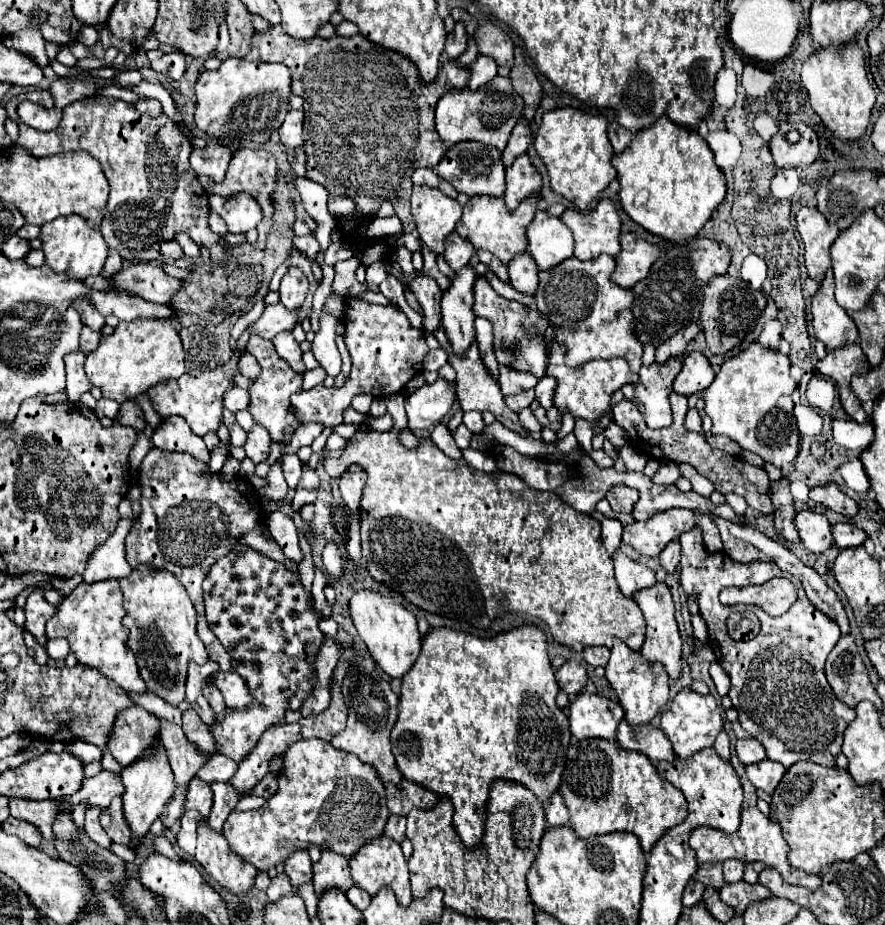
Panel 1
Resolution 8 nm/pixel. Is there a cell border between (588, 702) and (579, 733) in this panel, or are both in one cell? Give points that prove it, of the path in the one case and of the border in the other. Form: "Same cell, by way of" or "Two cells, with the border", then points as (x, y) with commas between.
Same cell, by way of (575, 712)

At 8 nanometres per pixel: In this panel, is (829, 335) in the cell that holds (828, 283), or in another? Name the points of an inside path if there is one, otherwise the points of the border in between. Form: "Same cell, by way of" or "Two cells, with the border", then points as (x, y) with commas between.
Same cell, by way of (833, 307)

